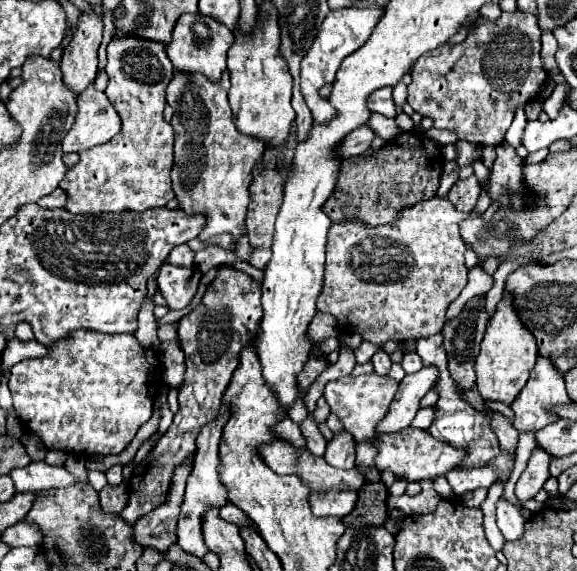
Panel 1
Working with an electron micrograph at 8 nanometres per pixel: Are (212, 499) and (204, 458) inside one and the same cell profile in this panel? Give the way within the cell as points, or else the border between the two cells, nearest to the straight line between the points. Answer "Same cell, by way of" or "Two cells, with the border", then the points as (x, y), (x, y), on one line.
Same cell, by way of (212, 479)

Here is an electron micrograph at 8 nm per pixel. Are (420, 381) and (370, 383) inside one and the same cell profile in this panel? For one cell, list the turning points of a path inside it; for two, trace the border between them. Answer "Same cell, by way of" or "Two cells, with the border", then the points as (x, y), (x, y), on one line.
Two cells, with the border (377, 435), (376, 425), (385, 419), (388, 407), (390, 407), (397, 393), (398, 384)

